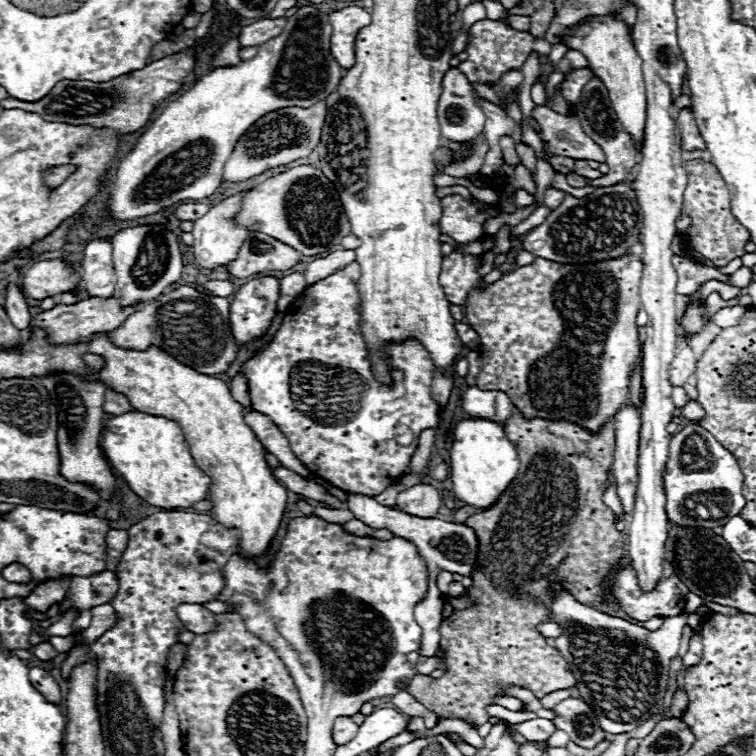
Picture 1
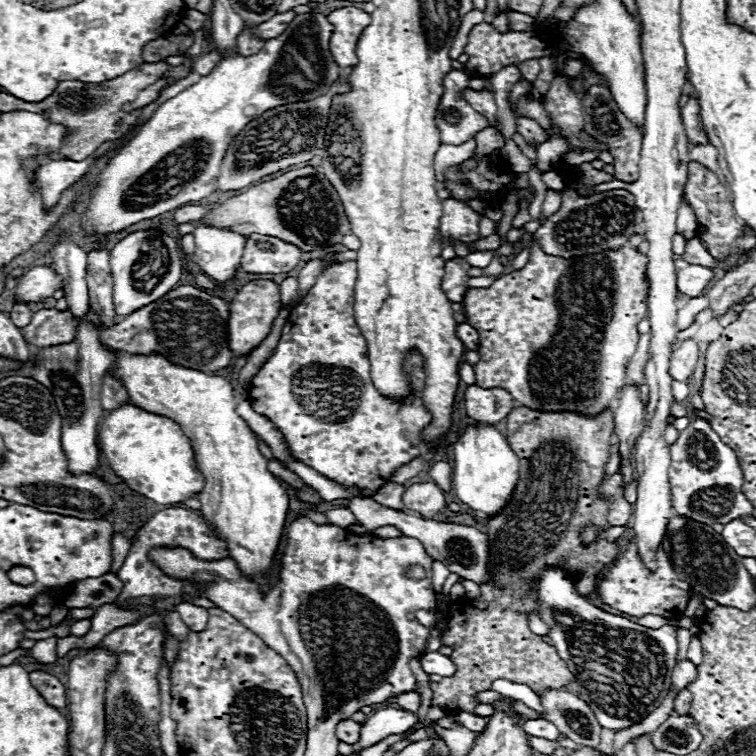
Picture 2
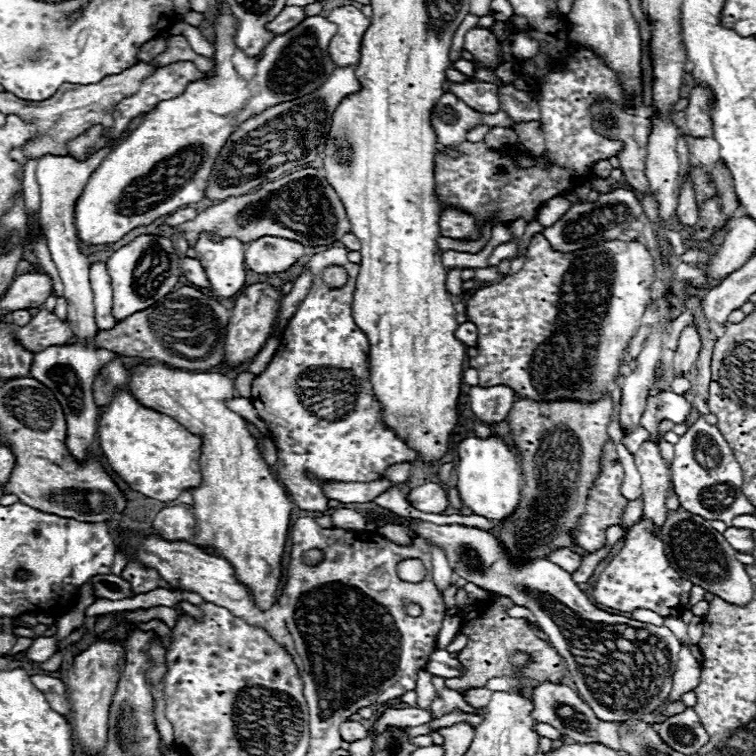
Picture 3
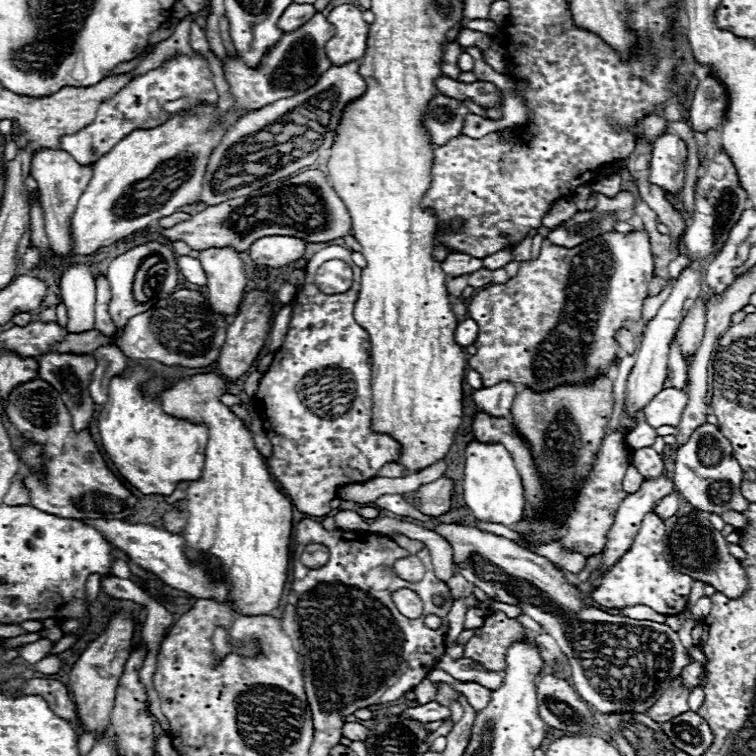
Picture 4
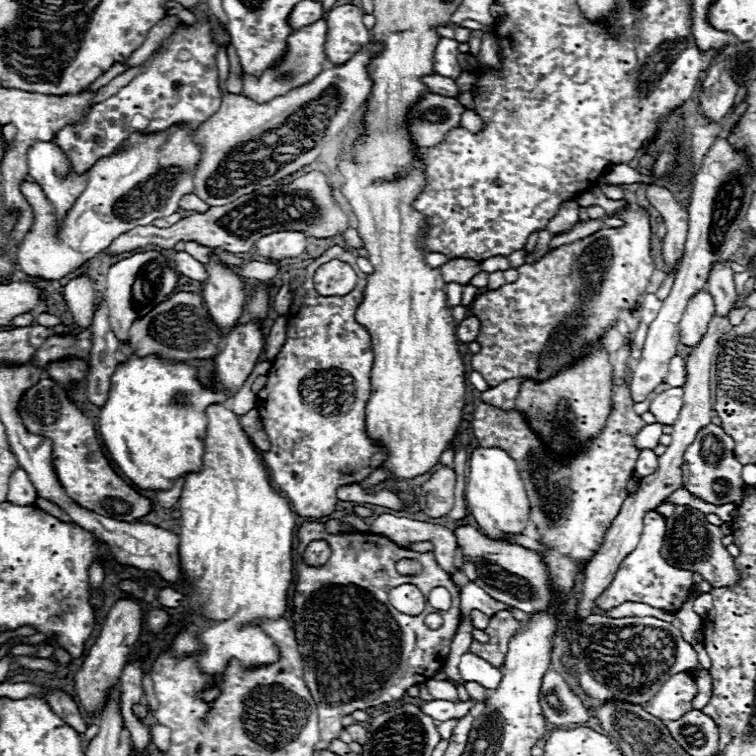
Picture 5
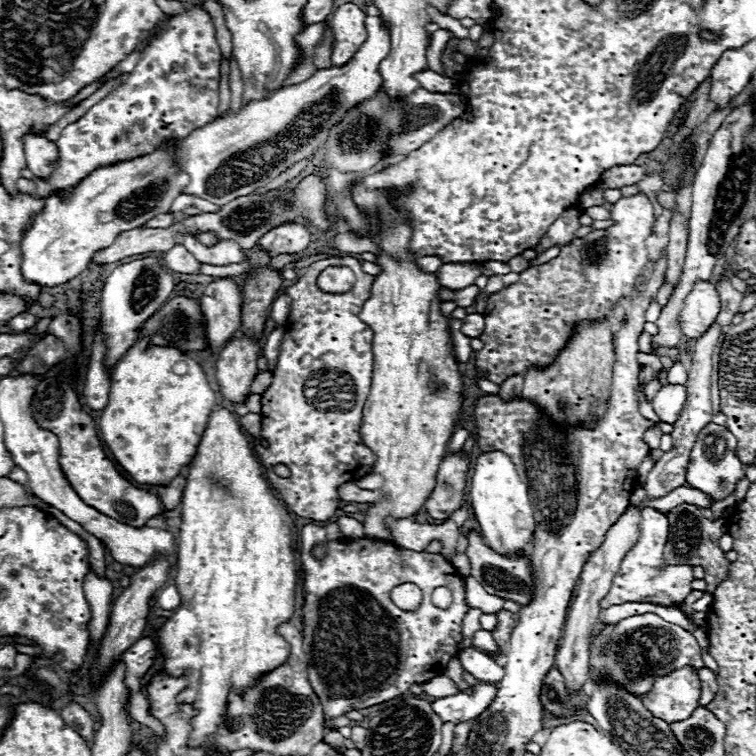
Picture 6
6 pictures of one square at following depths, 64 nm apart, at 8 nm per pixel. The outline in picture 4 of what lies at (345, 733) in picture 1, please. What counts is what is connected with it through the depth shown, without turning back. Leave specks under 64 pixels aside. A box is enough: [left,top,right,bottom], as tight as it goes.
[342,722,368,742]

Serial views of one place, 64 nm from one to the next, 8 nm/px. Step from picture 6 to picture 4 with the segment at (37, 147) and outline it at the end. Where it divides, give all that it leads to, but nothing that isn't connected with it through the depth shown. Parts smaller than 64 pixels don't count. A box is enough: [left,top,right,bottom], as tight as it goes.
[30,150,92,258]

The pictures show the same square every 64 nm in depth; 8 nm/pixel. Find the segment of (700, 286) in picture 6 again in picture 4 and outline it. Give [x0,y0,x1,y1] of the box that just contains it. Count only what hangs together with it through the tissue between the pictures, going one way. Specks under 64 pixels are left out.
[678,298,706,356]

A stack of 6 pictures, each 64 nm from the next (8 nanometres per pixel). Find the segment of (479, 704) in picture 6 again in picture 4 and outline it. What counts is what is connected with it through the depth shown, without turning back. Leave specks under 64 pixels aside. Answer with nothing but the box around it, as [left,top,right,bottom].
[402,702,450,722]

